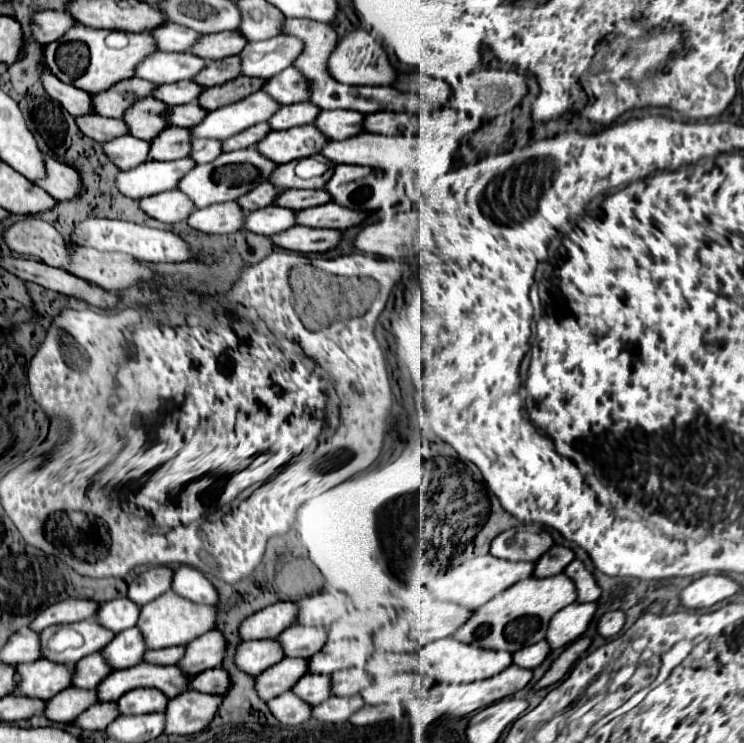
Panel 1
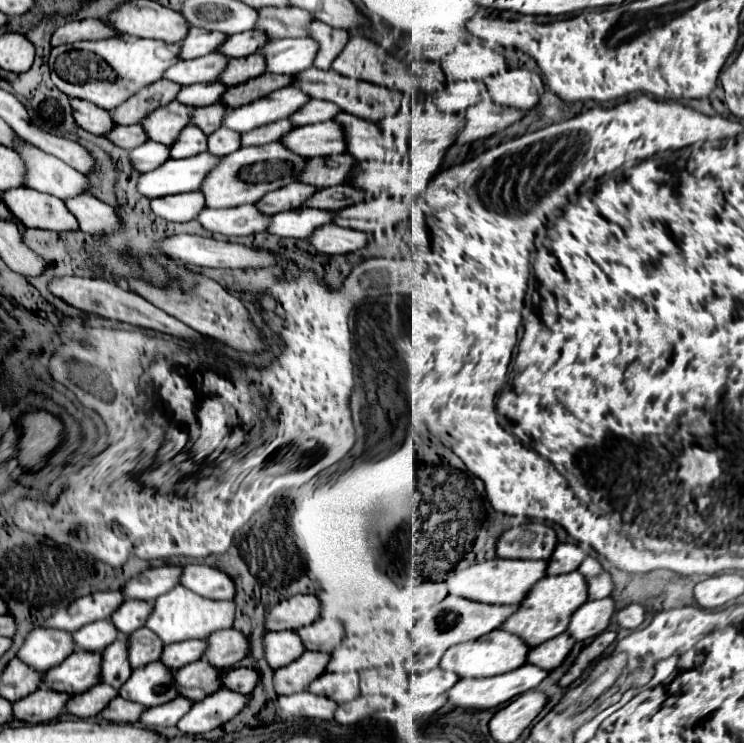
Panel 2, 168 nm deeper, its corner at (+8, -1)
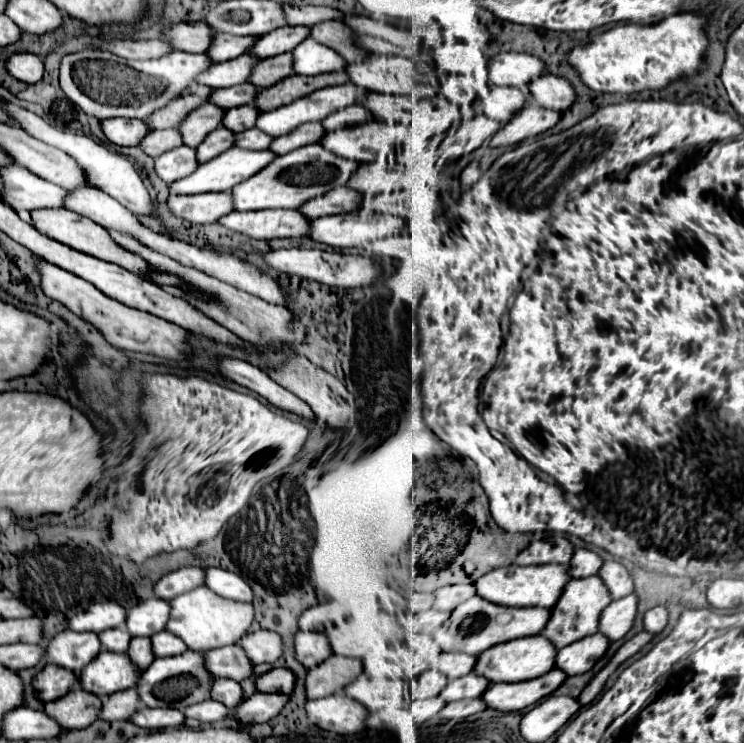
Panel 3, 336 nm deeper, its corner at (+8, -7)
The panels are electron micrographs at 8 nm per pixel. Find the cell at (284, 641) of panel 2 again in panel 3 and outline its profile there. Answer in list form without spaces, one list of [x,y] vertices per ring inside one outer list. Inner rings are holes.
[[[300,631],[296,635],[296,657],[310,669],[318,663],[326,661],[332,651],[328,651],[328,639],[324,633],[312,633],[312,631]]]

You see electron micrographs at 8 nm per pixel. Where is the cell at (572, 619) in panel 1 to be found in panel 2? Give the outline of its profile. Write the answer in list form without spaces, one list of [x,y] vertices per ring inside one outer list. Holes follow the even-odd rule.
[[[610,597],[598,601],[586,601],[576,609],[574,617],[570,617],[570,625],[566,631],[576,641],[592,639],[606,629],[606,625],[612,621],[612,615],[614,615],[614,601]]]

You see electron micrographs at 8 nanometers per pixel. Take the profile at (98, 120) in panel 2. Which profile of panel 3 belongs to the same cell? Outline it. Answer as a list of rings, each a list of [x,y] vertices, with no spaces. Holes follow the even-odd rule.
[[[106,119],[102,129],[116,145],[138,145],[150,133],[150,125],[142,119]]]

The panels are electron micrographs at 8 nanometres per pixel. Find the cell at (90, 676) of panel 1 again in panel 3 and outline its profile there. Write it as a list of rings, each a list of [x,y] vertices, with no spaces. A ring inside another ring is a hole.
[[[134,637],[130,643],[130,649],[128,649],[128,655],[140,667],[140,671],[144,671],[154,661],[150,637]]]

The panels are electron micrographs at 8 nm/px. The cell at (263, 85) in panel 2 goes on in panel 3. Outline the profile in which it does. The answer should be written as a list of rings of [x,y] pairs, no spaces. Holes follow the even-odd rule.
[[[336,71],[336,73],[324,73],[324,75],[314,75],[314,77],[306,77],[306,75],[292,75],[268,89],[262,89],[256,97],[256,107],[260,111],[272,111],[276,107],[288,105],[294,99],[306,97],[318,89],[330,87],[330,85],[342,85],[348,83],[348,75],[346,71]]]

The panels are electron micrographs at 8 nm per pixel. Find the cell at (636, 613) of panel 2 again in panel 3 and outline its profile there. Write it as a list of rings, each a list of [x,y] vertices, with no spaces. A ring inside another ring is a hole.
[[[654,607],[644,615],[644,629],[650,633],[660,633],[668,625],[668,609]]]

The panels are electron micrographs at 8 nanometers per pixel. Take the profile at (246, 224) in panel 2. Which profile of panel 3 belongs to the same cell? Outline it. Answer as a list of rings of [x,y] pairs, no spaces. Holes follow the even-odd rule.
[[[296,209],[234,211],[222,217],[218,223],[222,223],[228,229],[250,235],[254,239],[306,237],[306,227],[310,227],[310,219],[306,219]]]

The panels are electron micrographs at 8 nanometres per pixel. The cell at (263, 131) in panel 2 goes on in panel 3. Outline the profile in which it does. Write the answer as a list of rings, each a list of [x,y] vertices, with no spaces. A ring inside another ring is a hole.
[[[306,123],[306,125],[300,125],[298,129],[294,129],[292,133],[274,139],[272,141],[274,145],[270,145],[270,151],[278,153],[278,155],[284,155],[284,153],[300,149],[304,145],[318,143],[318,139],[322,139],[324,133],[326,133],[326,129],[320,123]]]

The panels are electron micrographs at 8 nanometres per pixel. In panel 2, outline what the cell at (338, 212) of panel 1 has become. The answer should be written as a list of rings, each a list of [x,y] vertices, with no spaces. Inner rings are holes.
[[[370,199],[362,201],[362,205],[350,205],[346,209],[334,211],[332,223],[364,233],[374,233],[376,229],[394,227],[406,217],[406,207],[396,205],[394,199]]]

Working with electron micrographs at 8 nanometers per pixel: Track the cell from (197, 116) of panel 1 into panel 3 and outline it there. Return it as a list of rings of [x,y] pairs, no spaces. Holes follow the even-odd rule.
[[[244,105],[244,107],[236,107],[236,109],[230,109],[222,121],[222,125],[234,133],[238,131],[244,131],[244,129],[250,129],[256,125],[256,119],[258,119],[258,109],[254,105]]]

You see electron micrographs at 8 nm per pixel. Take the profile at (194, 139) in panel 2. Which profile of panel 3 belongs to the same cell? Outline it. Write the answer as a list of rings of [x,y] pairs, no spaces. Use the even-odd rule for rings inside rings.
[[[220,127],[220,129],[216,129],[214,133],[210,133],[210,135],[196,147],[196,151],[198,151],[198,161],[200,161],[200,163],[206,163],[206,161],[218,157],[220,153],[224,153],[224,151],[230,149],[230,147],[234,147],[234,133],[232,133],[230,129]]]

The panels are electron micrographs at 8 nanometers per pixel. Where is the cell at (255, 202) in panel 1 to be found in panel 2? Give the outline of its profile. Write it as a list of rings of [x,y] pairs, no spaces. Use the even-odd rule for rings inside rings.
[[[290,183],[282,189],[276,189],[274,193],[266,193],[262,201],[256,201],[256,207],[258,211],[262,211],[262,215],[274,215],[280,211],[298,209],[304,205],[306,197],[310,197],[314,191],[316,187],[302,185],[302,183]]]

